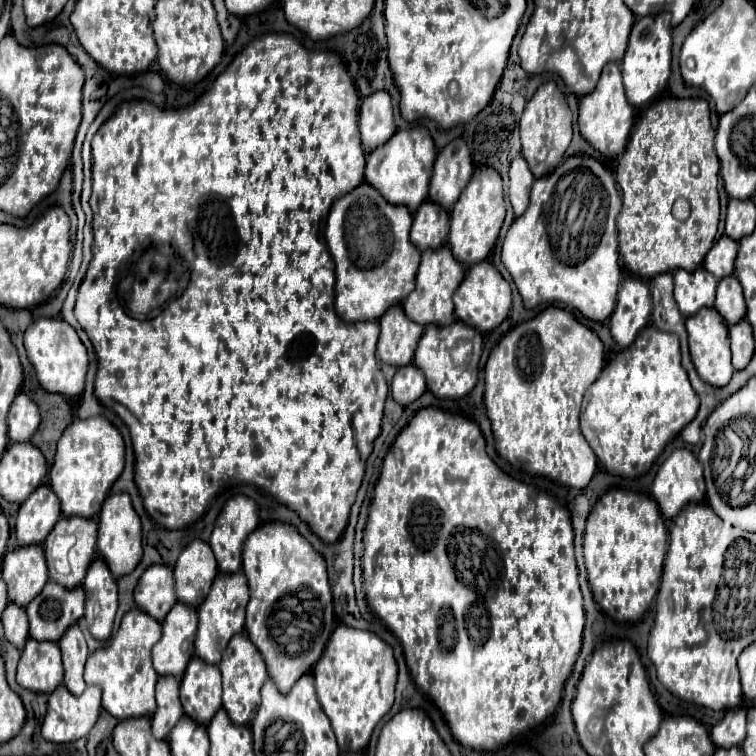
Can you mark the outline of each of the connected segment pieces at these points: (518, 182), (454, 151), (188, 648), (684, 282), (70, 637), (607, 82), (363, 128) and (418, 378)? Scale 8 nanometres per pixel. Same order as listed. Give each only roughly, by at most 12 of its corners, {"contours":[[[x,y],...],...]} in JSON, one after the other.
{"contours":[[[519,155],[509,169],[509,201],[519,217],[535,181]],[[465,139],[445,145],[429,199],[451,209],[473,175]],[[175,603],[153,647],[159,675],[181,677],[193,657],[197,609]],[[705,267],[677,269],[675,301],[681,315],[713,307],[717,279]],[[81,623],[59,641],[65,685],[85,691],[83,667],[89,655]],[[621,63],[603,67],[581,99],[581,135],[605,157],[623,153],[633,127]],[[375,91],[359,109],[365,151],[391,139],[395,123],[389,93]],[[415,363],[399,367],[391,395],[409,405],[425,393],[425,377]]]}

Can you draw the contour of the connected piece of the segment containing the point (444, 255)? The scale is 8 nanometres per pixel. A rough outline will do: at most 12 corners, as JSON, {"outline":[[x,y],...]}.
{"outline":[[447,243],[423,251],[403,303],[421,325],[455,321],[465,267]]}

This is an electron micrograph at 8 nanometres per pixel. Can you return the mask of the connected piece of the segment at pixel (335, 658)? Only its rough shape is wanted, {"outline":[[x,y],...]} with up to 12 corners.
{"outline":[[341,623],[313,667],[343,753],[393,705],[397,661]]}

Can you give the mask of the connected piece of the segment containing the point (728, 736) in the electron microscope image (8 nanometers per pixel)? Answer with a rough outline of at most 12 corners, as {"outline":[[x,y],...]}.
{"outline":[[729,709],[711,727],[717,747],[741,745],[745,709]]}

